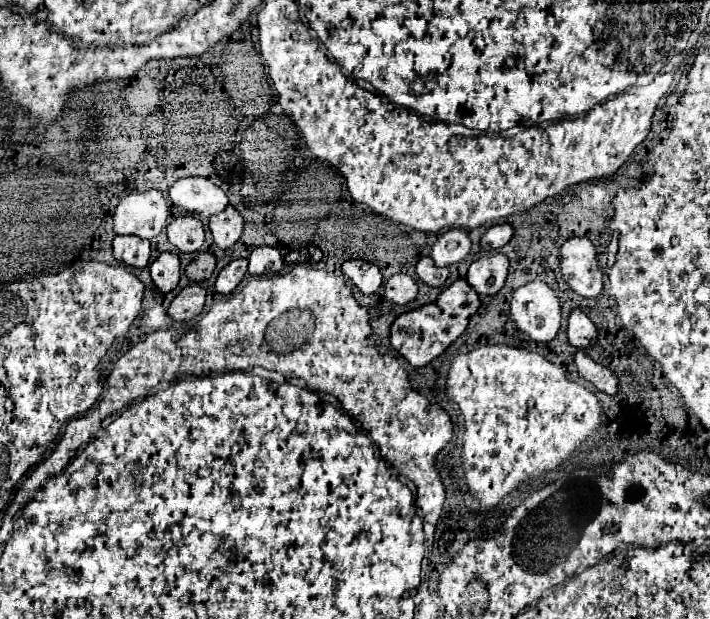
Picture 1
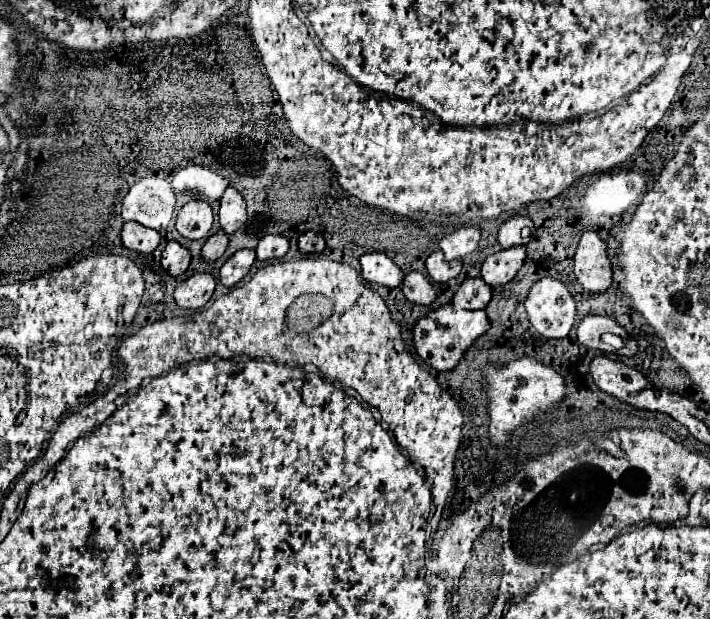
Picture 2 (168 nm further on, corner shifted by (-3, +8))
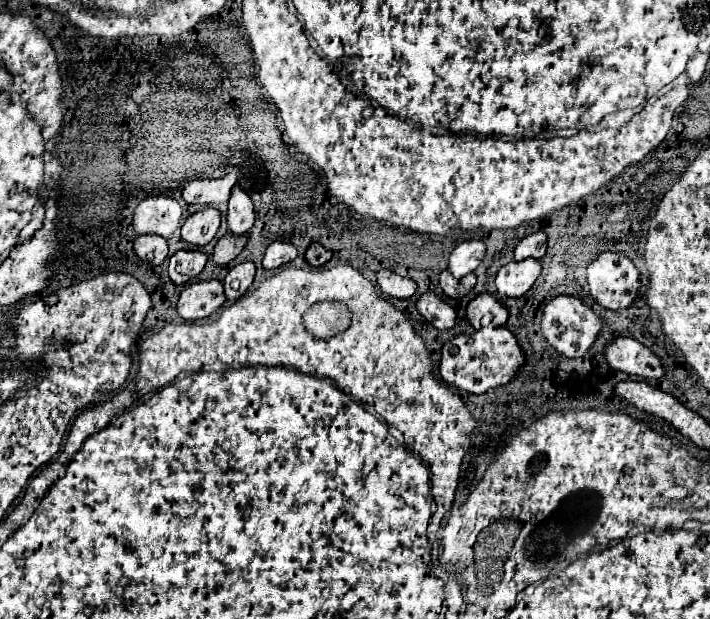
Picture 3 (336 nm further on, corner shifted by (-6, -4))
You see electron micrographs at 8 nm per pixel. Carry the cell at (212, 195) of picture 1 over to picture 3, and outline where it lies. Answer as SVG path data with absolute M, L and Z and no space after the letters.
M230 172L222 178L212 178L212 180L190 180L180 196L188 202L188 204L200 204L200 206L218 206L228 202L230 198L230 190L232 186L238 182L236 174Z

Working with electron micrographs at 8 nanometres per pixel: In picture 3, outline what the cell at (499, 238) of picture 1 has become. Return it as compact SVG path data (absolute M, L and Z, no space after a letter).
M542 230L526 236L514 250L516 260L526 260L526 258L540 260L544 254L546 254L546 234Z

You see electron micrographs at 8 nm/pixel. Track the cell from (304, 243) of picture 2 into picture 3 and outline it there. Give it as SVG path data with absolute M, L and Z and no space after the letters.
M310 244L310 248L306 250L306 260L310 266L322 266L332 258L332 250L320 246L320 244Z

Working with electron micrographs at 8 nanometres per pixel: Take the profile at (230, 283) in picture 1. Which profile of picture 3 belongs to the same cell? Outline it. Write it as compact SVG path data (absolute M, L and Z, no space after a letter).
M240 262L234 268L230 268L230 272L224 278L226 298L230 302L238 300L254 282L254 274L256 274L256 266L252 262Z

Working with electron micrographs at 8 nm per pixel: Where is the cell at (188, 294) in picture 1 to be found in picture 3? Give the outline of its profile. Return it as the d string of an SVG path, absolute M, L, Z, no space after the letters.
M204 280L188 284L178 300L178 314L184 320L202 320L216 312L226 302L222 282L218 280Z

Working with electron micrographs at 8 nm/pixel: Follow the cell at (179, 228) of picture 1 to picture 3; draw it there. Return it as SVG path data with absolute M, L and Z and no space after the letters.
M204 208L194 212L182 226L182 238L194 246L208 244L220 226L220 212L216 208Z

